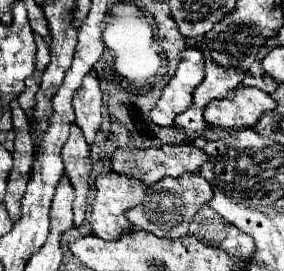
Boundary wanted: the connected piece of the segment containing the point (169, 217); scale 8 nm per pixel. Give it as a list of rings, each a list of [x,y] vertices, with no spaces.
[[[189,173],[183,177],[165,177],[163,181],[157,181],[153,187],[149,187],[141,205],[127,211],[127,219],[137,229],[145,229],[157,237],[183,237],[189,233],[187,227],[195,211],[211,197],[211,185],[199,173]]]

